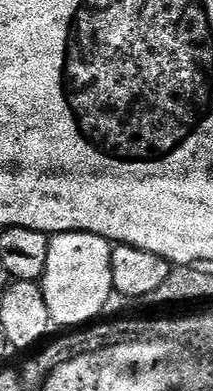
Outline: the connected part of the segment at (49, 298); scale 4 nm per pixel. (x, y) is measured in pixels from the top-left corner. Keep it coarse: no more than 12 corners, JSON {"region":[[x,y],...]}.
{"region":[[66,231],[47,240],[41,280],[59,329],[113,299],[113,245]]}

